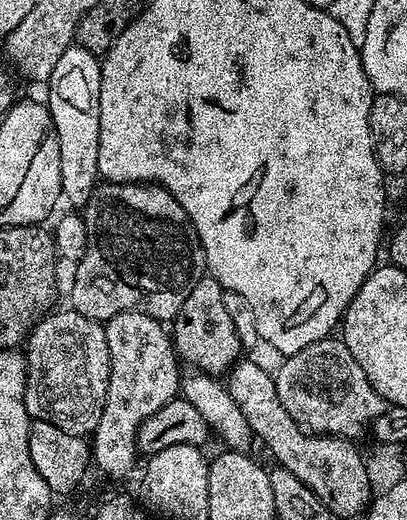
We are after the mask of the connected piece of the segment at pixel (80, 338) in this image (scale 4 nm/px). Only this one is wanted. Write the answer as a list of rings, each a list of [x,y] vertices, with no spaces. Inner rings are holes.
[[[53,310],[37,321],[27,337],[29,373],[25,405],[33,420],[46,420],[59,430],[88,437],[103,414],[109,385],[109,351],[104,323],[65,310]]]

